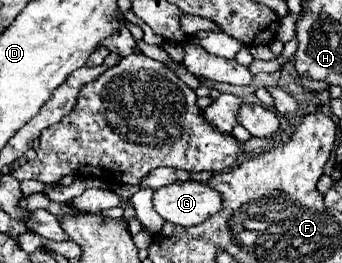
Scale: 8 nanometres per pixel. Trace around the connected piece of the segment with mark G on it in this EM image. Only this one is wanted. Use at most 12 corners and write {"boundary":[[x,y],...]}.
{"boundary":[[202,182],[154,190],[162,220],[194,226],[222,208]]}

